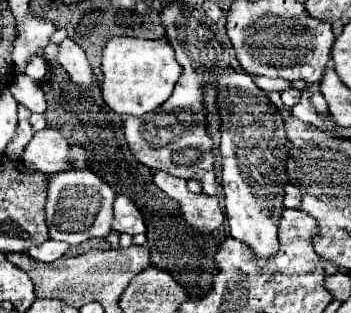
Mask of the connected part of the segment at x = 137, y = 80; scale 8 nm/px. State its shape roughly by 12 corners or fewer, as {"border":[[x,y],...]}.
{"border":[[111,37],[105,103],[141,117],[165,103],[183,67],[167,39]]}

